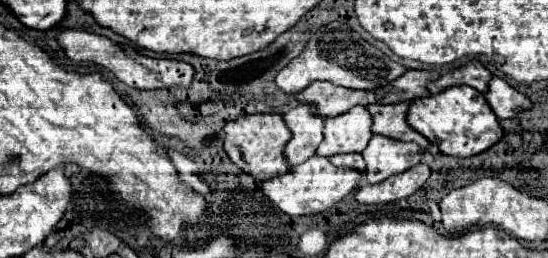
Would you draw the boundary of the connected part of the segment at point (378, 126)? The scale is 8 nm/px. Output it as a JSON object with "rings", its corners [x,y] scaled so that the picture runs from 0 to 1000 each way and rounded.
{"rings":[[[728,395],[728,403],[673,403],[670,426],[681,457],[681,519],[692,527],[706,527],[717,543],[732,543],[732,550],[761,550],[768,574],[783,566],[779,535],[768,527],[765,512],[757,512],[750,488],[743,488],[743,395]]]}

